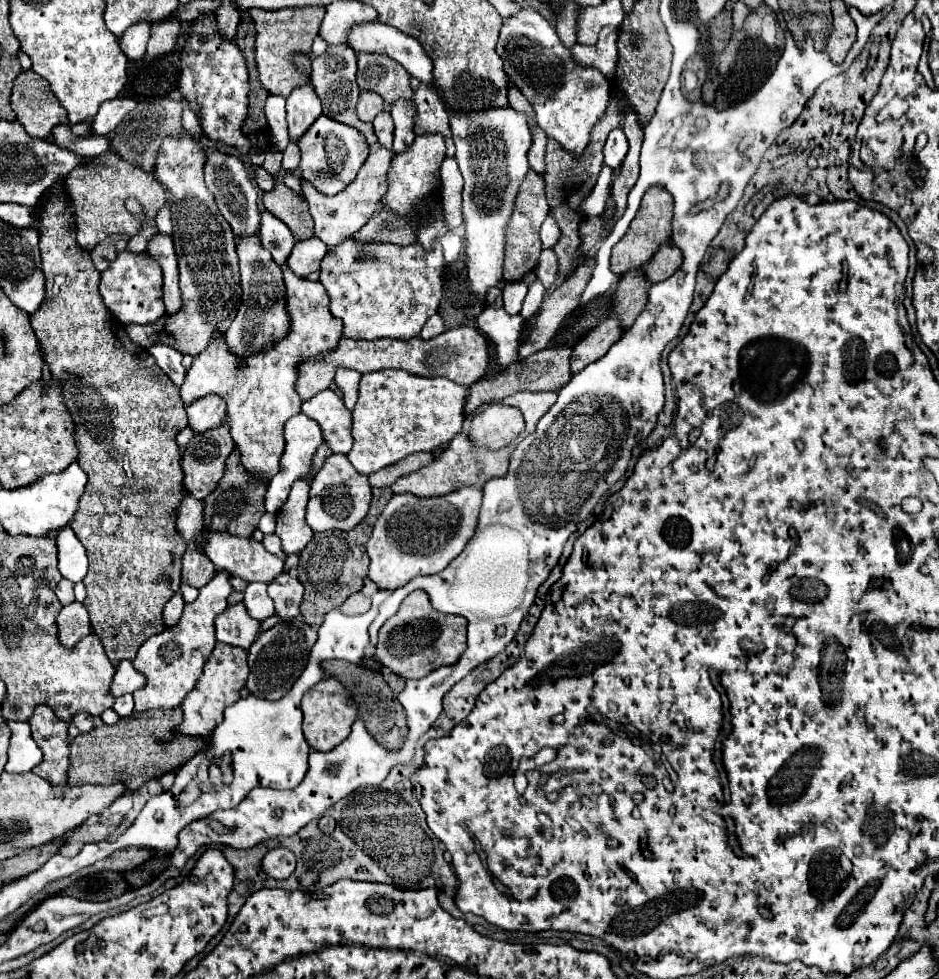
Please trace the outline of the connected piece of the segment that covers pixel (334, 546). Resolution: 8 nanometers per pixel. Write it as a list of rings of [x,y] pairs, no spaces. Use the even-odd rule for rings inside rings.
[[[375,487],[373,501],[367,517],[353,527],[351,531],[329,531],[329,533],[315,533],[307,547],[299,553],[299,581],[305,587],[305,597],[301,603],[301,615],[309,625],[321,625],[325,613],[339,607],[349,595],[361,591],[363,579],[367,577],[369,555],[365,551],[367,535],[371,535],[373,525],[381,513],[381,509],[393,497],[391,487]]]

